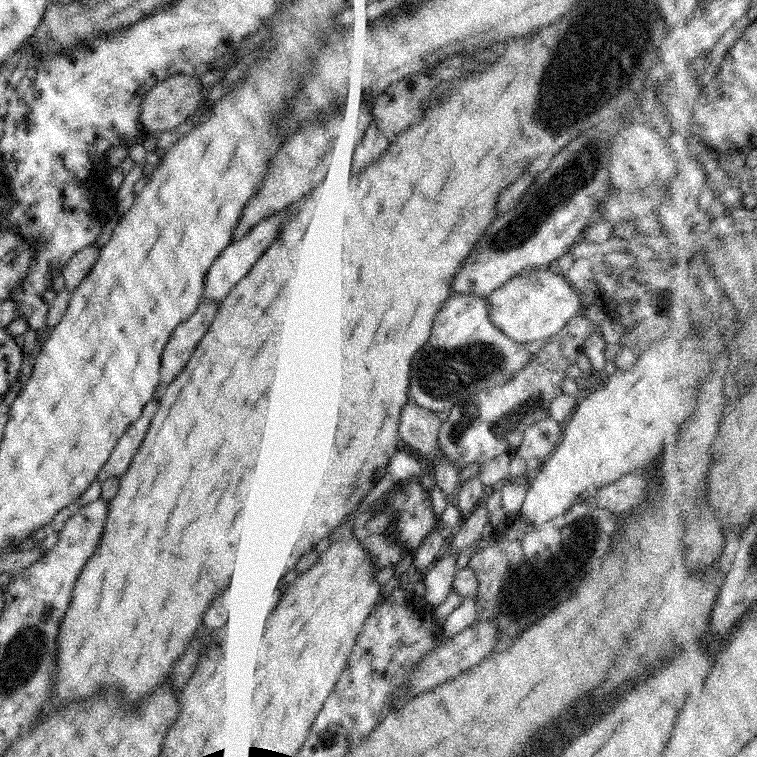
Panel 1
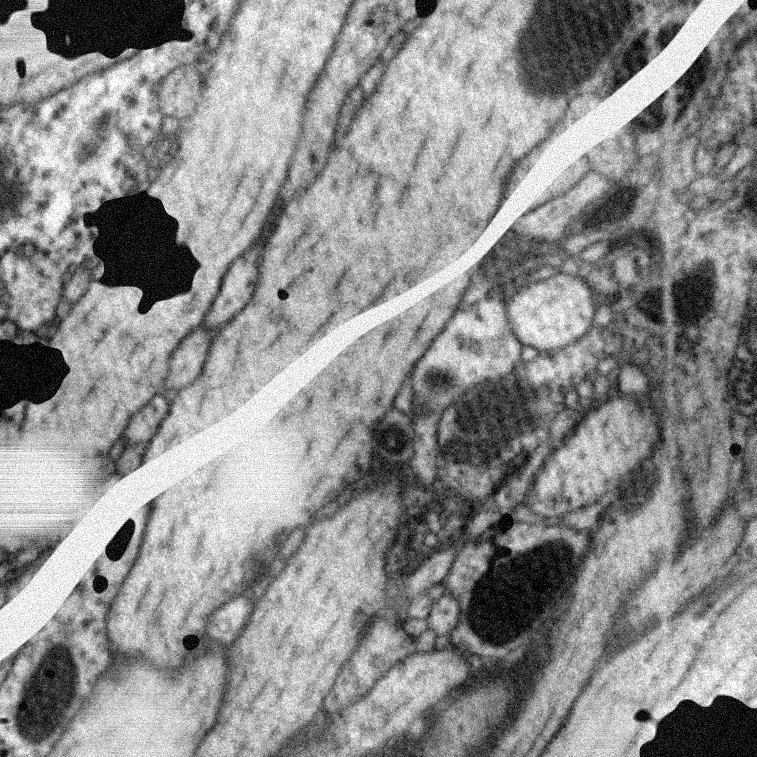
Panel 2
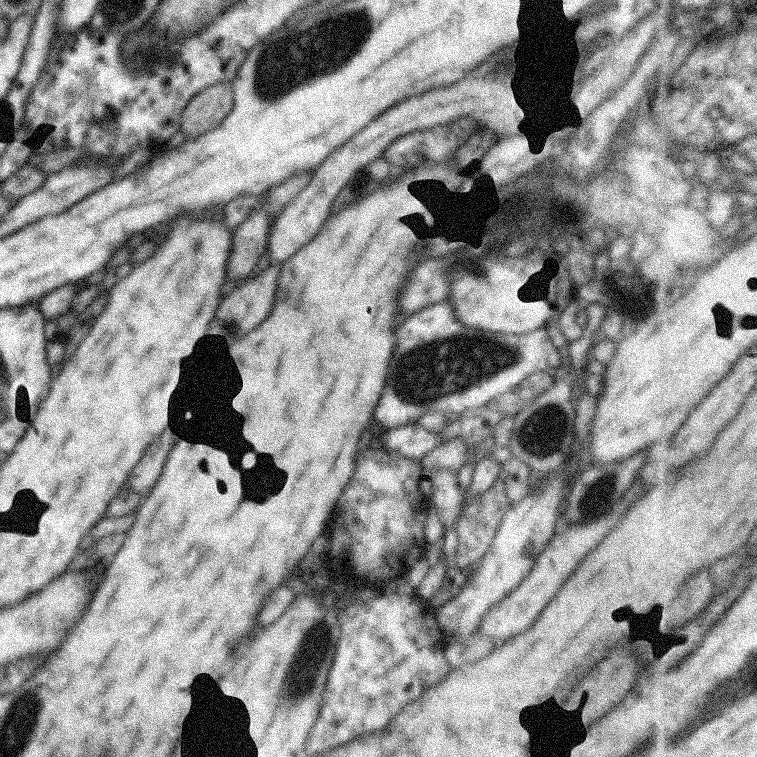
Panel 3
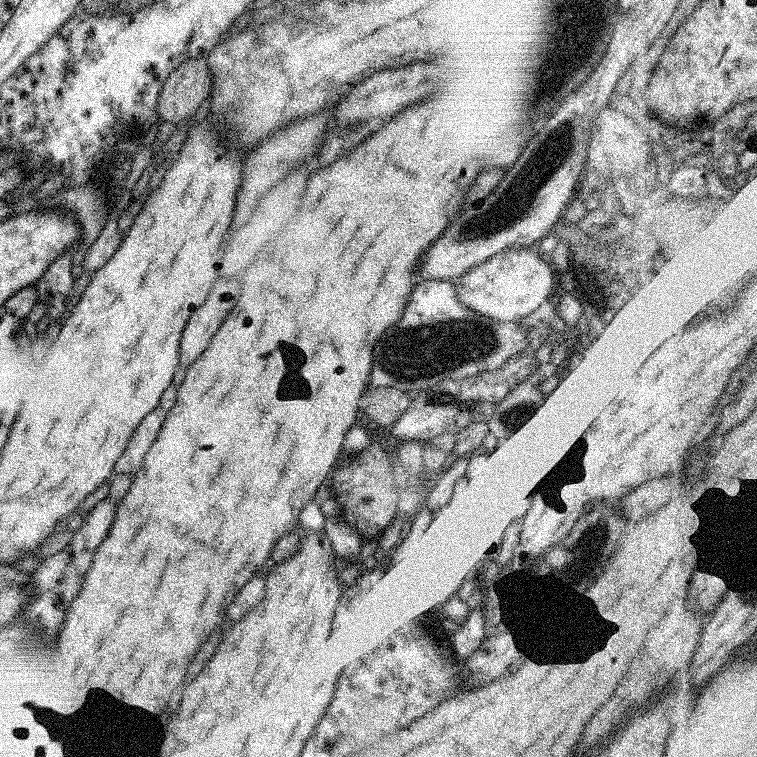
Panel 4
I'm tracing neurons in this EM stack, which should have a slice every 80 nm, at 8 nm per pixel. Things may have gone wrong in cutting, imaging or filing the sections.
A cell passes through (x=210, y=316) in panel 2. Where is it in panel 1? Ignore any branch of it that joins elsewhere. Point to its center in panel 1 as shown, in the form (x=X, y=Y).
(x=236, y=260)

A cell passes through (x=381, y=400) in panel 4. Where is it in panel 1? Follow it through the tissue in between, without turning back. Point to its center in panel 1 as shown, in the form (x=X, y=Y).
(x=417, y=427)

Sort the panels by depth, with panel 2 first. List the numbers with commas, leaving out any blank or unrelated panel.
2, 1, 4, 3

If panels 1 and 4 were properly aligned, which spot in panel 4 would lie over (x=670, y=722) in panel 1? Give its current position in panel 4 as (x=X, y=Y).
(x=659, y=741)

